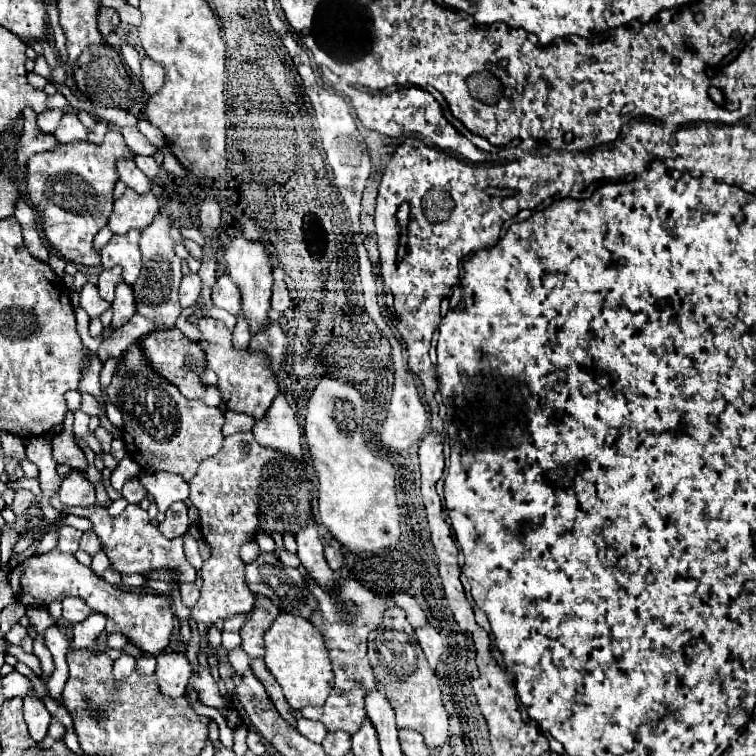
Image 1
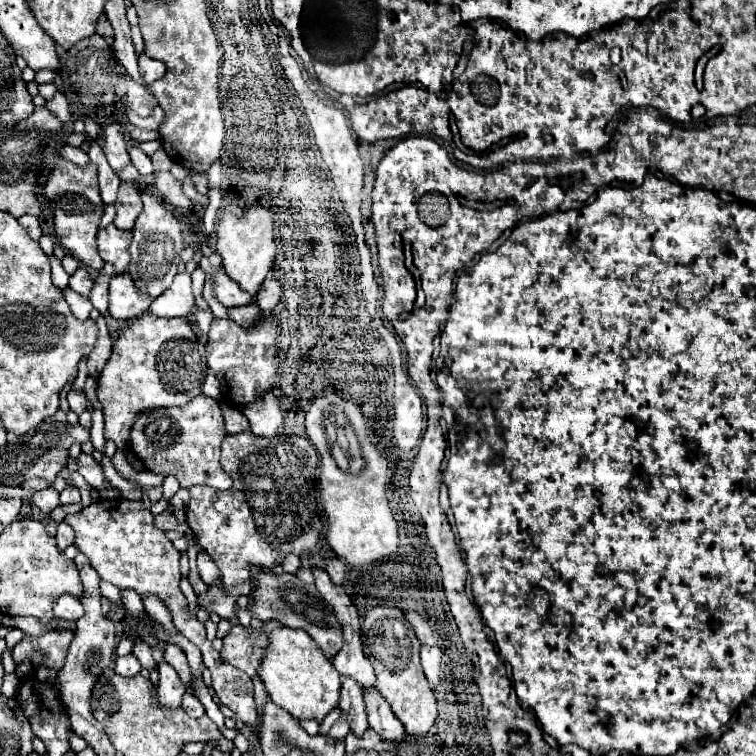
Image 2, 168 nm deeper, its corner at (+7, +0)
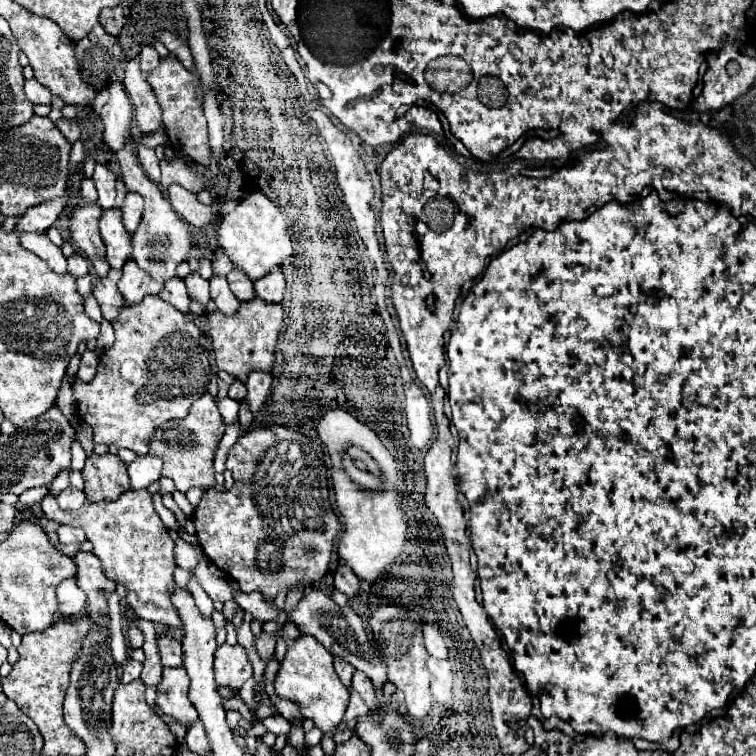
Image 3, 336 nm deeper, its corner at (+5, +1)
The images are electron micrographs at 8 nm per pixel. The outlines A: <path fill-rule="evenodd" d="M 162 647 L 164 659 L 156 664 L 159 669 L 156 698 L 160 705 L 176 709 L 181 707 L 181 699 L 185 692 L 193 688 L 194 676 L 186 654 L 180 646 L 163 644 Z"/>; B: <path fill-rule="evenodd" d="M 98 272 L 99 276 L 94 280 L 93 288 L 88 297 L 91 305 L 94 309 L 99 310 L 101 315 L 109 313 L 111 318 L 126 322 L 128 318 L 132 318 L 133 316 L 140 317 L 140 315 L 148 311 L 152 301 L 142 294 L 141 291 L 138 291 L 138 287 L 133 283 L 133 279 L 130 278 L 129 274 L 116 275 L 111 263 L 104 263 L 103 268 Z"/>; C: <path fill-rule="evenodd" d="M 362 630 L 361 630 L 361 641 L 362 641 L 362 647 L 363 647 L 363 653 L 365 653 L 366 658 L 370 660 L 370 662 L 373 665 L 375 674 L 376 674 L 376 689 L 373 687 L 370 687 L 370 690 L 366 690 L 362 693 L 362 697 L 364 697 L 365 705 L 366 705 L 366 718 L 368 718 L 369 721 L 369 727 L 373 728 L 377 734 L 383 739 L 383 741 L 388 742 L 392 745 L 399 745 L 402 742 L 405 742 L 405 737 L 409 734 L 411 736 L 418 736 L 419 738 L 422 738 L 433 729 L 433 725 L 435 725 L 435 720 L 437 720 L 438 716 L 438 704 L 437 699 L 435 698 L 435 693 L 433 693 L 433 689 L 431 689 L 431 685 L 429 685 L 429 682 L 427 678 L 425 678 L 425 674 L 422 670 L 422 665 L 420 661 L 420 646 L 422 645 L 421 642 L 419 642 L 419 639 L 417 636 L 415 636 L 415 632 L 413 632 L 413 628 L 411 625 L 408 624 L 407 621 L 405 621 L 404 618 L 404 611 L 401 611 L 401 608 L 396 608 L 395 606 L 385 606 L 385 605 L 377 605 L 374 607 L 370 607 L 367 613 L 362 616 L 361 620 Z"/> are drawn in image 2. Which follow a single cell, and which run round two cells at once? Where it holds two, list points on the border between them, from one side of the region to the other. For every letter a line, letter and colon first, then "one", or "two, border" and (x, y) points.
A: two, border (164, 658), (174, 669), (178, 677), (190, 688)
B: two, border (116, 275), (109, 282), (107, 289), (108, 312)
C: two, border (376, 688), (391, 711), (407, 734)

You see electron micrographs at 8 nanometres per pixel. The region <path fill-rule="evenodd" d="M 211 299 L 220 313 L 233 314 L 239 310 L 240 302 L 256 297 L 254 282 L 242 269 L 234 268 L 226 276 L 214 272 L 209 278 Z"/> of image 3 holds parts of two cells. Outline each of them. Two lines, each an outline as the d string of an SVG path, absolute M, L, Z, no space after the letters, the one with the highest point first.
M234 268L226 275L229 287L238 301L251 301L256 297L254 292L254 282L247 277L242 269Z
M214 272L209 278L211 299L220 313L233 314L239 310L240 301L233 295L226 276Z

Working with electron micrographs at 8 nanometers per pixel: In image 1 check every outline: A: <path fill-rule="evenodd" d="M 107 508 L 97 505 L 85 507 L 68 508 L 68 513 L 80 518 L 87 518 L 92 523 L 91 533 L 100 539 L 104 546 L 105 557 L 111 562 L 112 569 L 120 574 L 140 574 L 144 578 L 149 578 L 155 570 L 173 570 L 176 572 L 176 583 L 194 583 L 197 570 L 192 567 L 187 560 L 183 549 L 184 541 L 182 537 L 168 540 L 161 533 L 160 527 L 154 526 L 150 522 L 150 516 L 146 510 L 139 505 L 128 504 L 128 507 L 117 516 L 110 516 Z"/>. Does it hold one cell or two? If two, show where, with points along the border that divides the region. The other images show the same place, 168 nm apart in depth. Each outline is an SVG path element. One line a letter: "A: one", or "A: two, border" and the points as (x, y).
A: one

